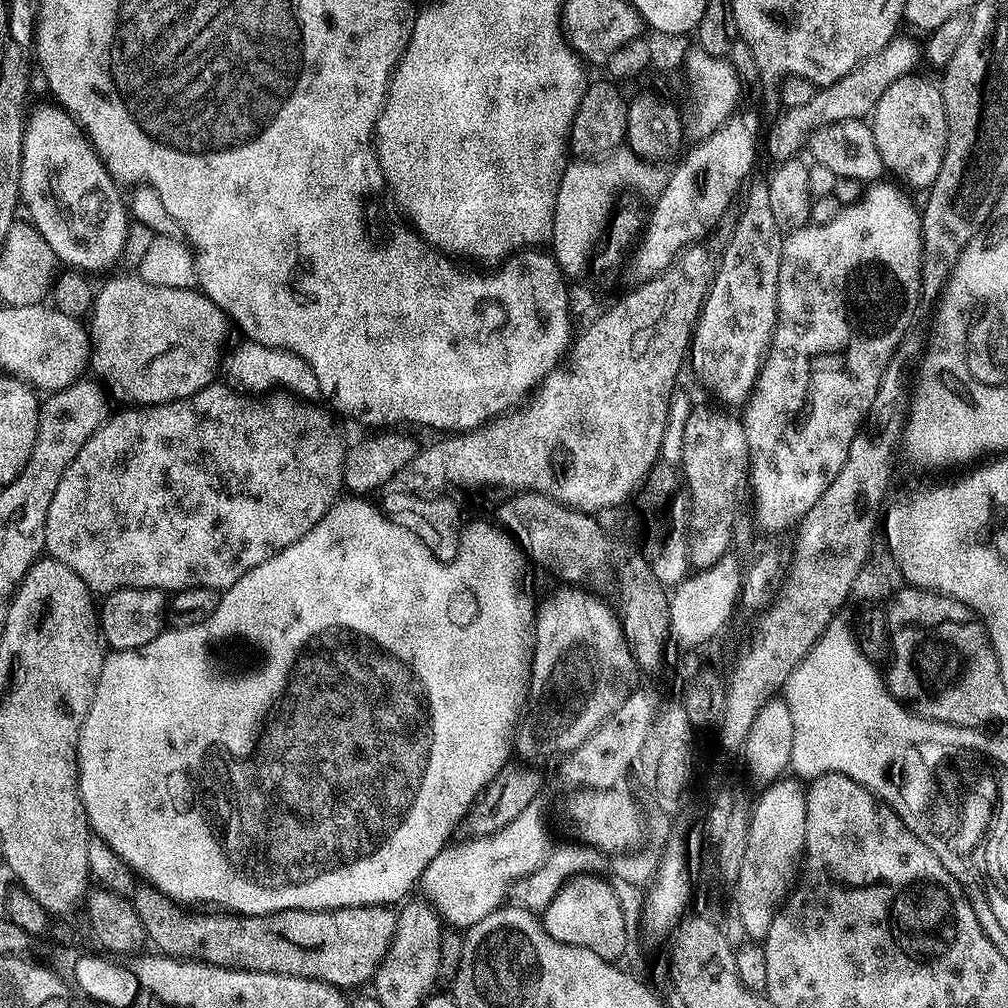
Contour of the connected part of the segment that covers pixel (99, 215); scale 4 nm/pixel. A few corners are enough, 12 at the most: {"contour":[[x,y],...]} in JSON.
{"contour":[[24,122],[22,208],[61,265],[123,255],[130,212],[84,129]]}

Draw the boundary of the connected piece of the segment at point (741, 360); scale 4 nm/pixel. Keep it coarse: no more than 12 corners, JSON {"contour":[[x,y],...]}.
{"contour":[[751,181],[690,345],[740,406],[776,327],[784,236]]}

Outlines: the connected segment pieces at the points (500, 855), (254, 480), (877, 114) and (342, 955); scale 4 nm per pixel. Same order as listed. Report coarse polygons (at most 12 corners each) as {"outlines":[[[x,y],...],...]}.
{"outlines":[[[539,803],[489,836],[449,843],[418,881],[467,930],[550,851]],[[327,407],[109,415],[46,514],[94,594],[229,588],[344,488]],[[903,76],[872,111],[880,157],[927,190],[948,145],[943,91]],[[140,886],[145,937],[177,960],[373,979],[396,929],[378,904],[187,912]]]}

